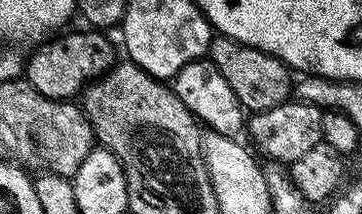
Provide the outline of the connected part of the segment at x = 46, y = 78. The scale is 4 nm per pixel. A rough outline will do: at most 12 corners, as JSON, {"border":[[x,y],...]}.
{"border":[[109,35],[42,42],[24,79],[53,100],[77,97],[116,63]]}

